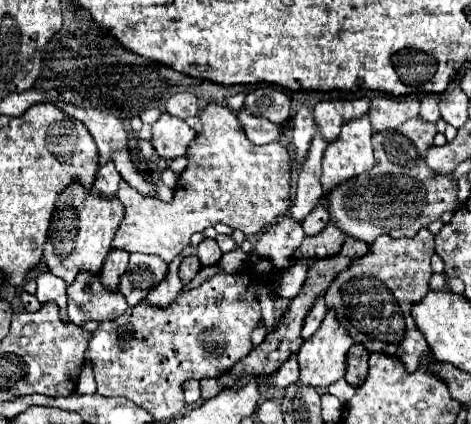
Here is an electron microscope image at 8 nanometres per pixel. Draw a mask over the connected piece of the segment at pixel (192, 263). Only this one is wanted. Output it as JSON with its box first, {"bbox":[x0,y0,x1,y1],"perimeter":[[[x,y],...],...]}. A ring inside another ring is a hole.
{"bbox":[180,256,202,284],"perimeter":[[[186,256],[182,260],[182,264],[180,264],[180,280],[182,280],[182,284],[188,284],[198,274],[200,268],[202,268],[202,264],[200,264],[198,256]]]}

